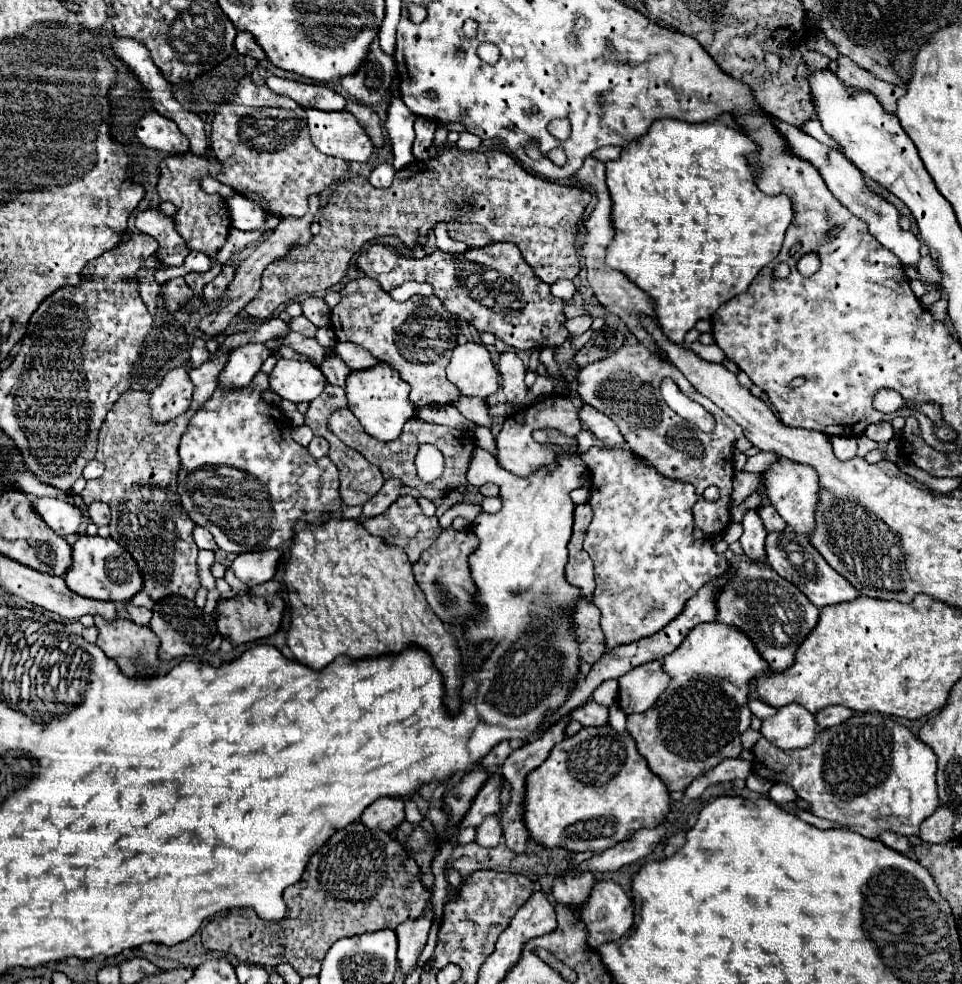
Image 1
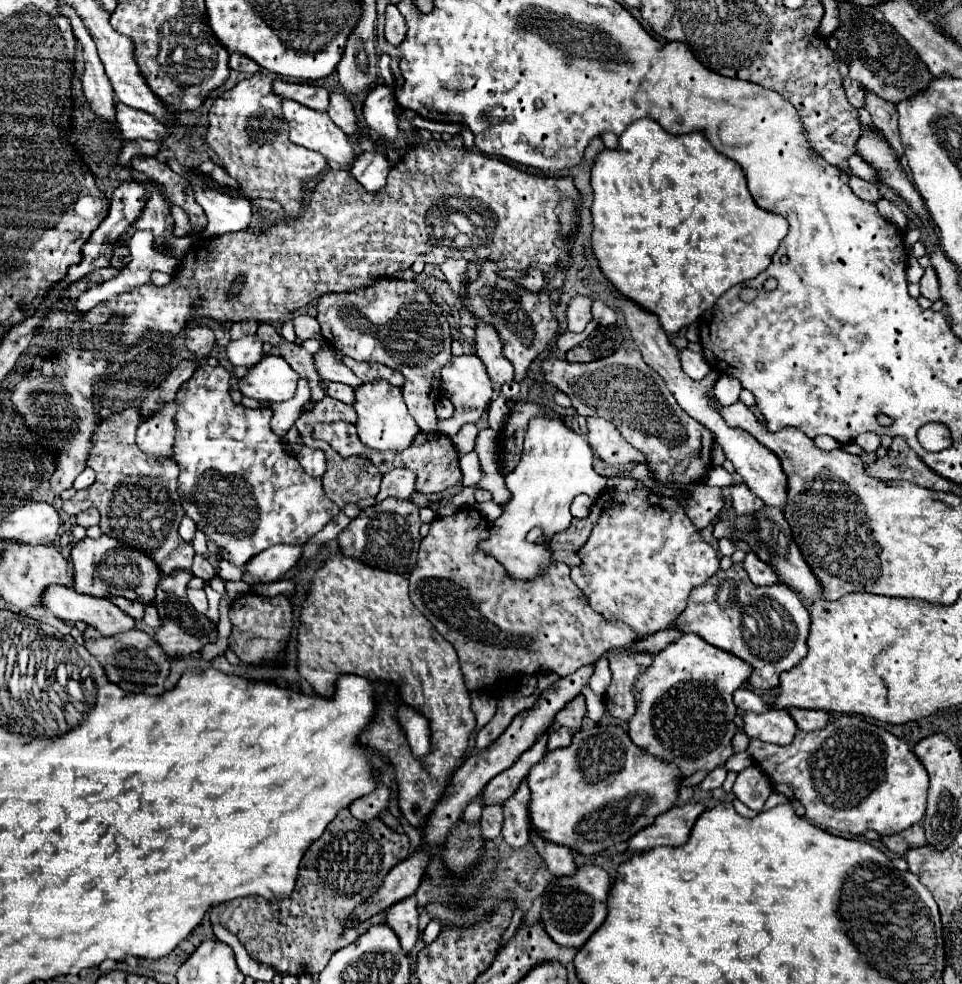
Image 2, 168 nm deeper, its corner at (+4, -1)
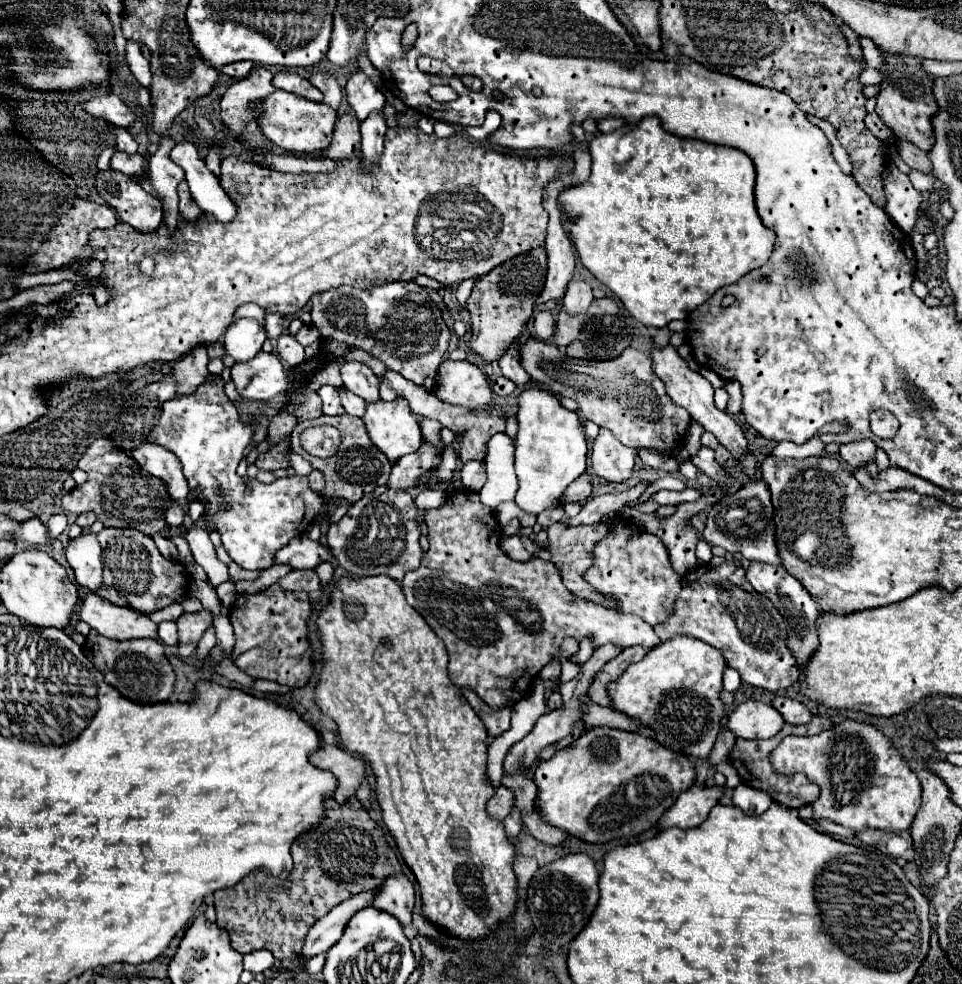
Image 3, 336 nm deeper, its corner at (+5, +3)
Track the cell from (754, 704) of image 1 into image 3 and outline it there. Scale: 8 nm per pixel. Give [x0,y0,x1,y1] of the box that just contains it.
[724,666,740,692]

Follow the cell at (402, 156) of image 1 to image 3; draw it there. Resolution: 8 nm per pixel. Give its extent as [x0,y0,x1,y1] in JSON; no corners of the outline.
[346,70,386,120]

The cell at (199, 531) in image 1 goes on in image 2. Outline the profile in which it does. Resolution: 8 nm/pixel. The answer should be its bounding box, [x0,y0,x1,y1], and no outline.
[179,516,197,542]

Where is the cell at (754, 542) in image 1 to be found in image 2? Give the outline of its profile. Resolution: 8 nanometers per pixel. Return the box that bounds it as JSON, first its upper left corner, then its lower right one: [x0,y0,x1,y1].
[743,552,779,586]

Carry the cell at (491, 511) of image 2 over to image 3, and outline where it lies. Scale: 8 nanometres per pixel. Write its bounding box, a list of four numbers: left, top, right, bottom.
[480,434,518,510]

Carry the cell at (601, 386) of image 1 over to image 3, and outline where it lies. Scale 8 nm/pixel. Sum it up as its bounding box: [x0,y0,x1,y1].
[514,336,690,452]

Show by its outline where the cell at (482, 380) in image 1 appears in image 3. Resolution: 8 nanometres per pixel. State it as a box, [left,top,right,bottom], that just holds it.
[434,360,492,410]

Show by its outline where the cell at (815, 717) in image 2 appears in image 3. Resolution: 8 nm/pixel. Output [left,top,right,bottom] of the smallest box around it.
[772,696,812,724]

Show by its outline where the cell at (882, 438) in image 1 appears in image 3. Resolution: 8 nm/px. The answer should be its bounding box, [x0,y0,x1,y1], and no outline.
[840,440,876,468]

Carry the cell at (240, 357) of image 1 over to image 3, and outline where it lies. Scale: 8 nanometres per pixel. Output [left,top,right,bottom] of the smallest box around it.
[224,318,266,362]

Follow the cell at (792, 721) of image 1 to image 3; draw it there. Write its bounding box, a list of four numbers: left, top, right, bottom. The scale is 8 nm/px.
[726,700,784,740]

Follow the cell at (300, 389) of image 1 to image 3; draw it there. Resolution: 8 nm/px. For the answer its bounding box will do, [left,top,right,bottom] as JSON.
[230,352,290,400]

